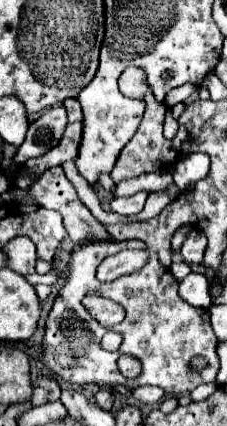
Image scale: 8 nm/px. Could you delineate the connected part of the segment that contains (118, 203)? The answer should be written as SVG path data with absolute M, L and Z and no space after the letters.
M140 191L131 197L117 197L111 201L111 211L121 215L135 215L144 208L149 193Z

